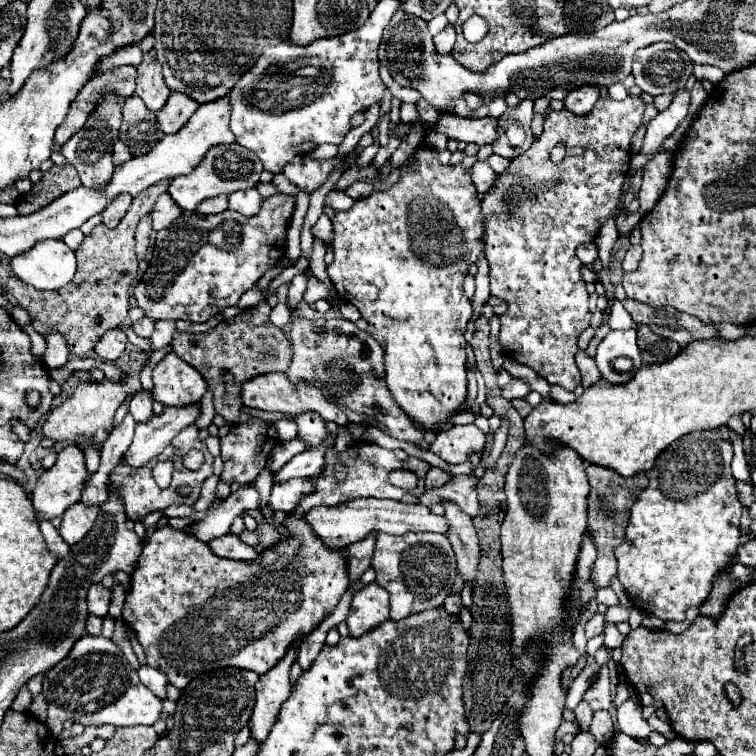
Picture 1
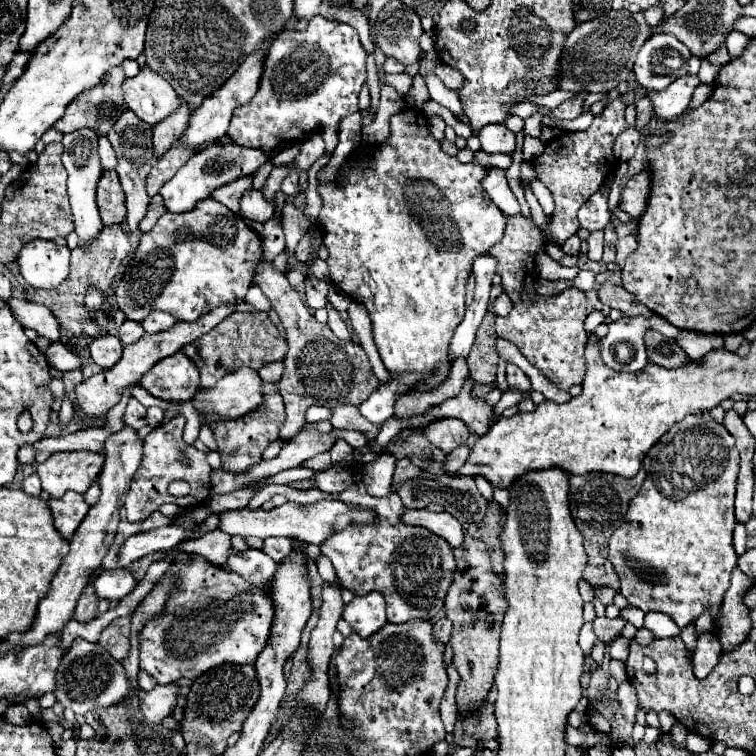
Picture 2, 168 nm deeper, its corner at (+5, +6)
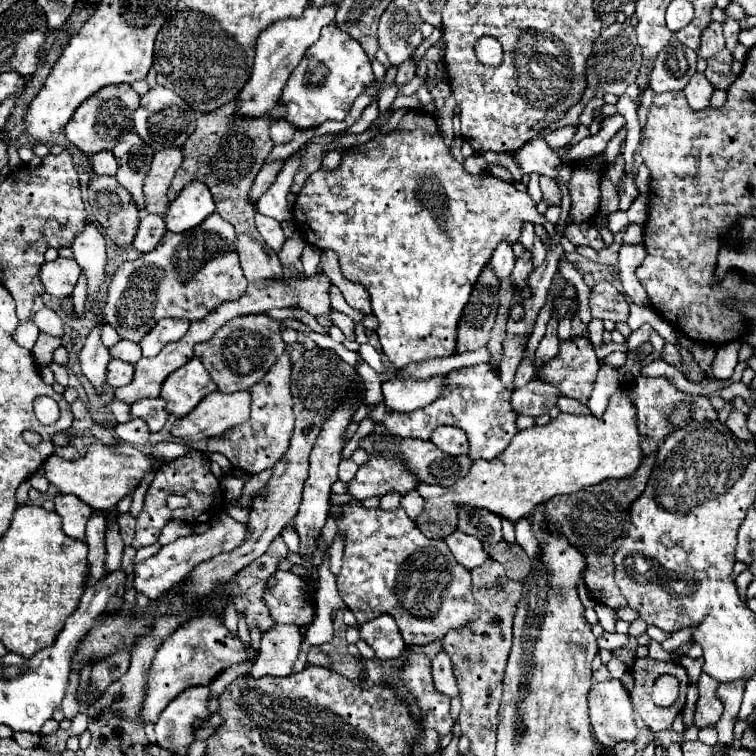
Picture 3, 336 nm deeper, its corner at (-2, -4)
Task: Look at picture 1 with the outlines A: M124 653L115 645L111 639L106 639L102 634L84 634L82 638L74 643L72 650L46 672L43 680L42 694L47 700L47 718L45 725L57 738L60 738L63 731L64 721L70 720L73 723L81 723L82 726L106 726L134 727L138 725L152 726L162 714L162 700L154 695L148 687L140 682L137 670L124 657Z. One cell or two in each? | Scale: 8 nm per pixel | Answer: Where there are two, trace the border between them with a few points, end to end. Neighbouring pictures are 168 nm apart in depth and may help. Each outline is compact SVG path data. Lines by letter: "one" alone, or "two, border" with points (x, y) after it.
A: one

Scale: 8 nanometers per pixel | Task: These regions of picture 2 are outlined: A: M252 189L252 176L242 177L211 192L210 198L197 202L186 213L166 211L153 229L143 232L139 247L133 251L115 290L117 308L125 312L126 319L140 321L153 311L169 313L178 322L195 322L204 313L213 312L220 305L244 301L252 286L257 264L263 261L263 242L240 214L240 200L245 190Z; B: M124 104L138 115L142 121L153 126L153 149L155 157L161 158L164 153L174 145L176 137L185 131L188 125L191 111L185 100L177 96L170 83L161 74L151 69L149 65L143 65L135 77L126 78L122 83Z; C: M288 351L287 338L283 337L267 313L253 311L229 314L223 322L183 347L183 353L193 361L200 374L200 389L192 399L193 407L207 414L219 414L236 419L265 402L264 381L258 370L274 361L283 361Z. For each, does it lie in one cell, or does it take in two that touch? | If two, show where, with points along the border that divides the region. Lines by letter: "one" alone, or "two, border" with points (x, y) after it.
A: two, border (210, 198), (218, 200), (232, 211), (238, 213)
B: two, border (181, 99), (176, 108), (153, 126)
C: two, border (257, 370), (251, 366), (242, 366), (225, 374), (211, 388), (200, 389)

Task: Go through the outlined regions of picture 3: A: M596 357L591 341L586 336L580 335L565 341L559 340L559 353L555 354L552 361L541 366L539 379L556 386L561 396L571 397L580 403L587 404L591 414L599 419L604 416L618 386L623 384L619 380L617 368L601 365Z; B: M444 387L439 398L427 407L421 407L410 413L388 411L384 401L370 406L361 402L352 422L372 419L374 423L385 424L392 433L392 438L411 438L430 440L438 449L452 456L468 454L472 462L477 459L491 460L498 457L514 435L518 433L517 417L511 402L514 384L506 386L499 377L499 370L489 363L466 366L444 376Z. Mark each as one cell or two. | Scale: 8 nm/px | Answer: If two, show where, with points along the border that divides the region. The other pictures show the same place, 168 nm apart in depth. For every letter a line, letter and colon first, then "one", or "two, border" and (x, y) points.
A: two, border (601, 365), (597, 371), (594, 386), (587, 403)
B: two, border (429, 439), (431, 433), (439, 425), (452, 425), (461, 428), (468, 442), (468, 453)

